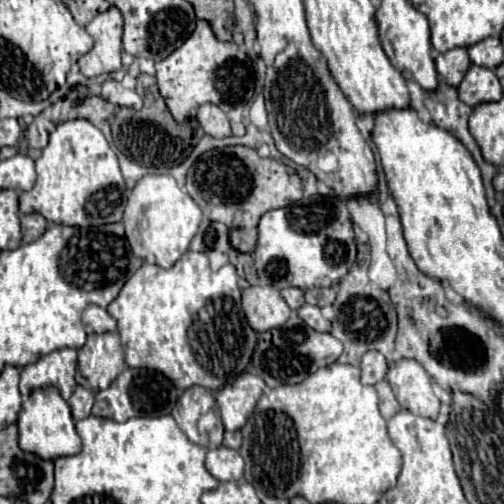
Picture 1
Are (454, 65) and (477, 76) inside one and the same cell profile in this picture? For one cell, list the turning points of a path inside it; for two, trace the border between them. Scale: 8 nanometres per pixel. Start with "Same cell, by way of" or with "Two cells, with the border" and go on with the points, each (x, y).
Two cells, with the border (457, 88), (460, 86), (460, 83), (464, 80), (465, 72), (468, 72), (468, 69), (473, 64)

